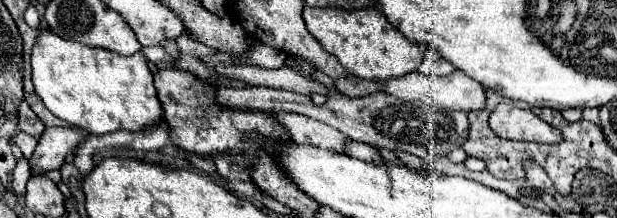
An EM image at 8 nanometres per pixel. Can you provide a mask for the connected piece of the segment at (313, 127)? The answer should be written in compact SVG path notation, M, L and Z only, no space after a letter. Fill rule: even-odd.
M271 111L271 117L279 125L283 125L283 129L291 135L295 143L309 143L309 145L317 145L339 153L345 151L347 137L321 121L315 121L297 113L277 113L277 111Z

